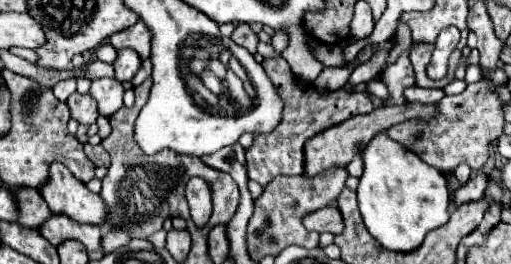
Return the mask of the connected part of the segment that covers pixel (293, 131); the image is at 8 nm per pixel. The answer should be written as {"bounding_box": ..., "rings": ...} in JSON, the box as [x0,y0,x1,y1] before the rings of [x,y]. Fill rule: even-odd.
{"bounding_box":[247,57,373,187],"rings":[[[281,57],[265,59],[261,65],[267,75],[271,73],[271,81],[285,105],[281,123],[271,133],[259,133],[253,145],[247,149],[249,179],[265,187],[277,175],[301,175],[303,173],[303,143],[331,125],[337,125],[359,113],[369,113],[373,109],[373,103],[369,101],[367,91],[363,93],[345,93],[345,91],[317,93],[311,83],[305,83],[299,77],[295,77],[291,73],[289,63]],[[319,103],[339,103],[339,107],[319,107]]]}

